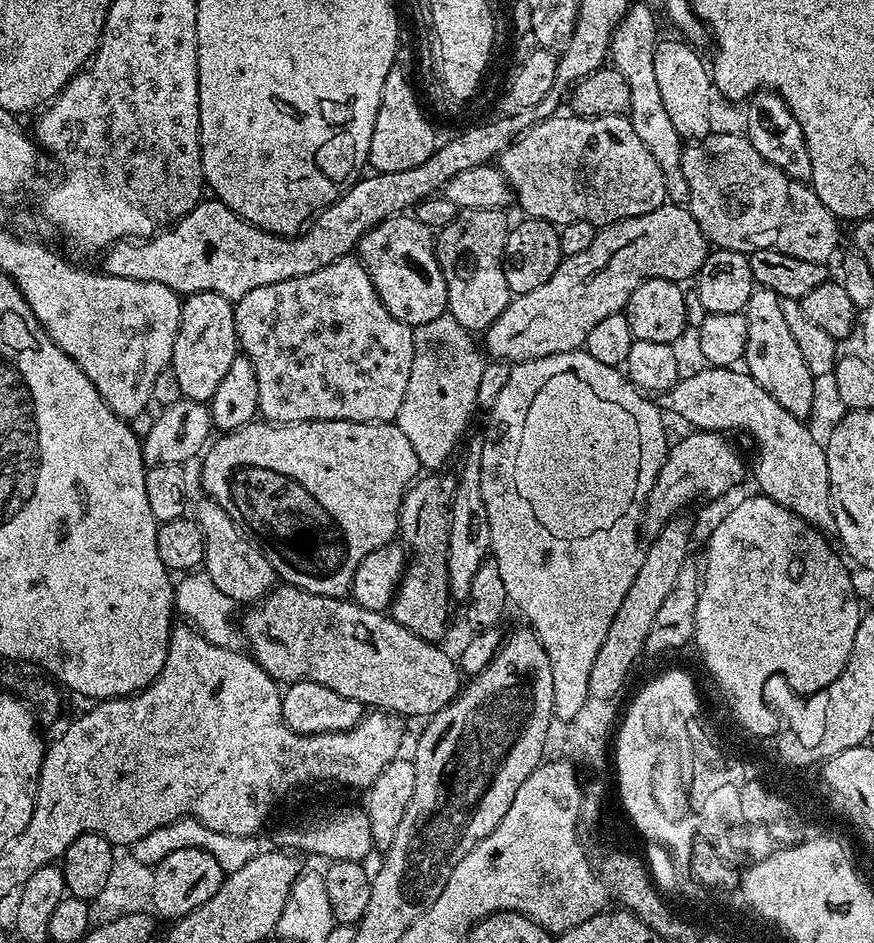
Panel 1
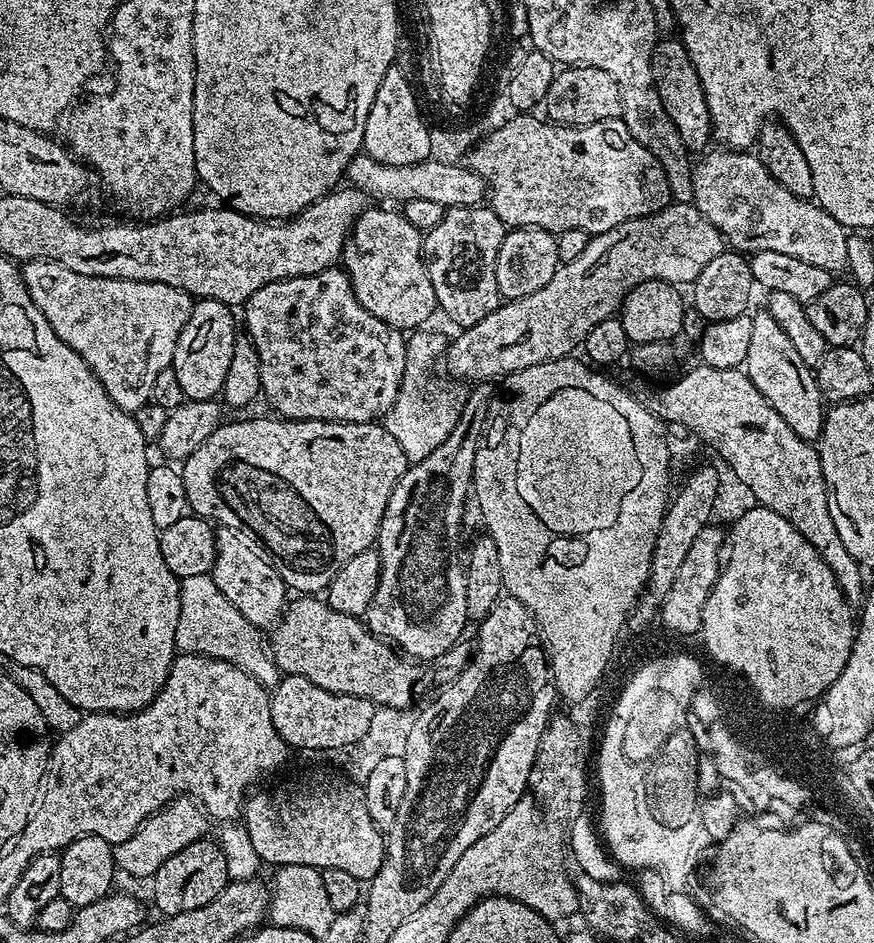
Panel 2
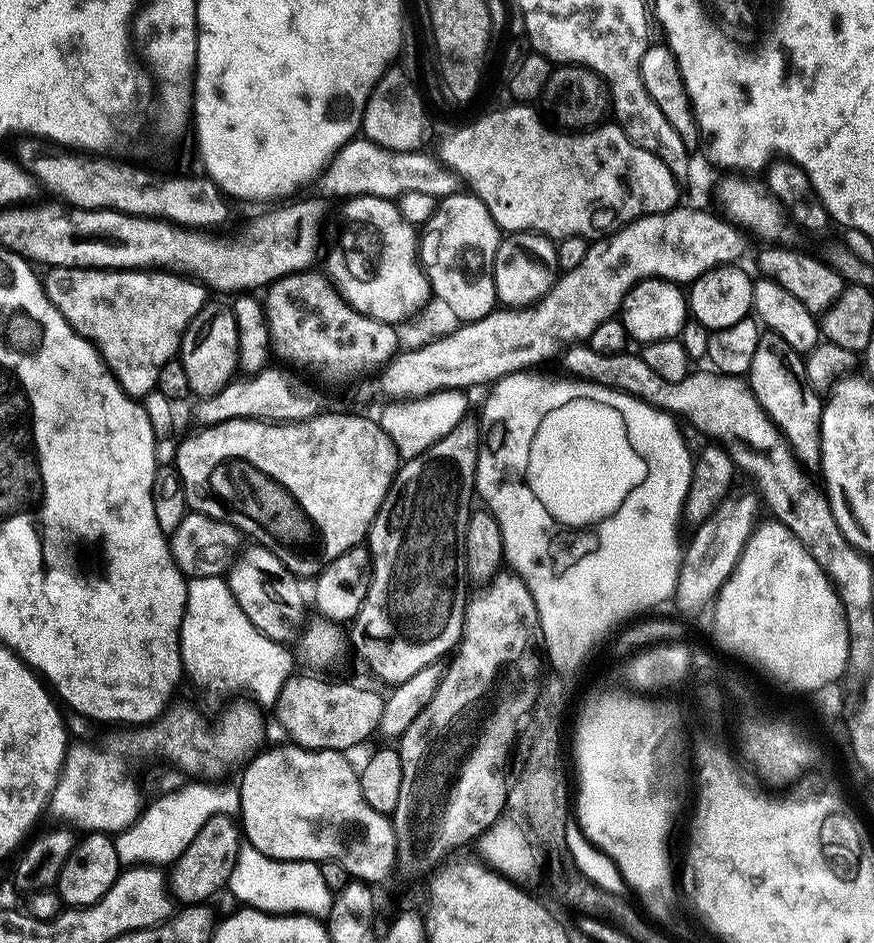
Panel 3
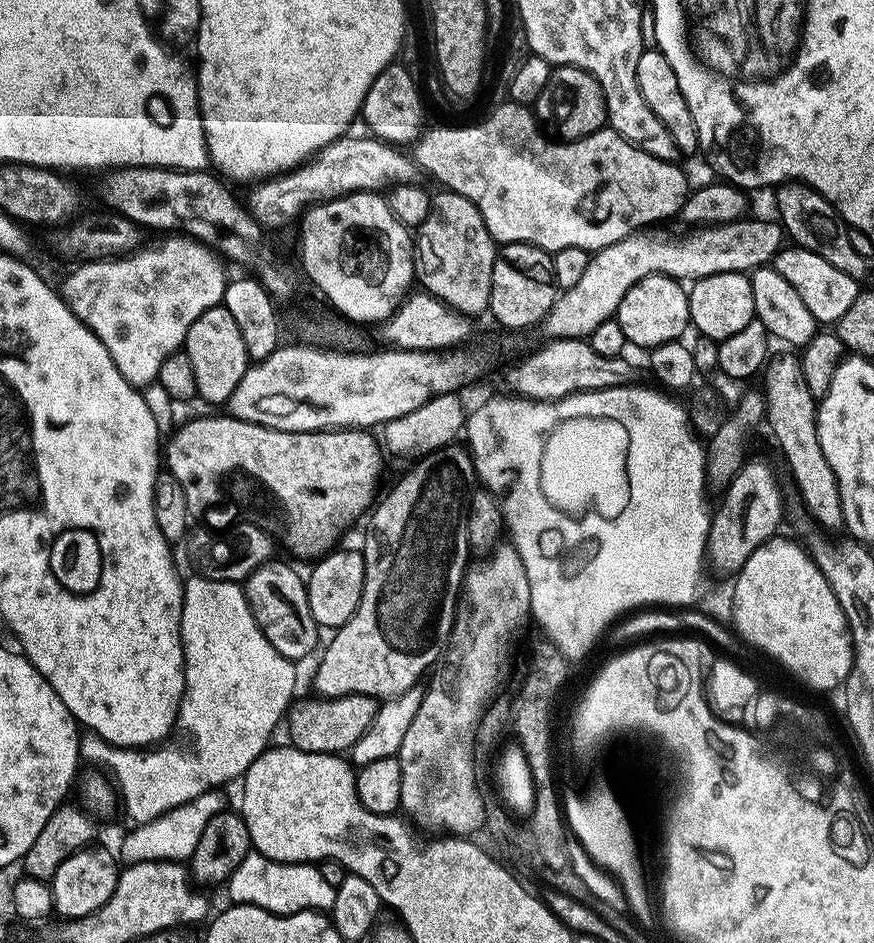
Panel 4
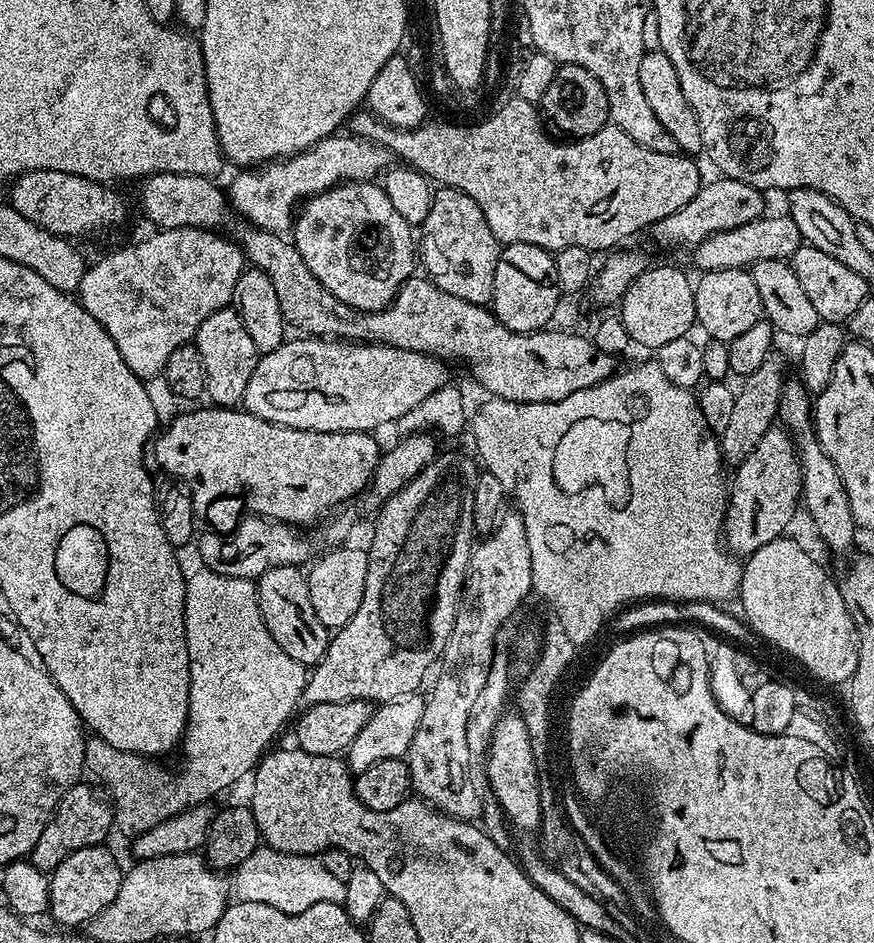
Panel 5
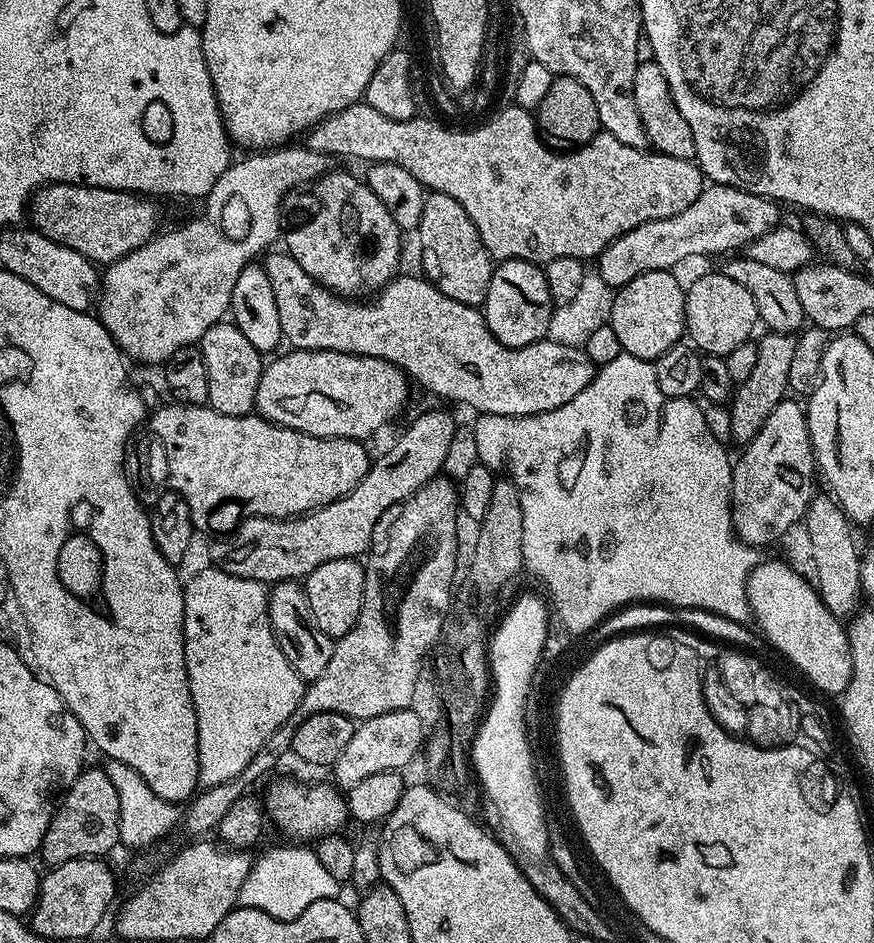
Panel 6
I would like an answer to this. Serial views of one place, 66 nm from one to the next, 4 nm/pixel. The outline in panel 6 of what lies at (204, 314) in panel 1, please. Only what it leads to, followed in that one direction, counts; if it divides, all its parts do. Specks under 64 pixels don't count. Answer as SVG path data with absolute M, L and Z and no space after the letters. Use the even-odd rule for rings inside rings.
M221 322L212 324L206 334L202 334L199 345L202 358L206 360L206 378L210 382L208 391L207 407L213 408L218 414L230 414L231 416L246 416L255 409L255 390L259 384L262 369L262 353L254 350L250 346L250 341L246 339L246 334L238 330L234 322Z

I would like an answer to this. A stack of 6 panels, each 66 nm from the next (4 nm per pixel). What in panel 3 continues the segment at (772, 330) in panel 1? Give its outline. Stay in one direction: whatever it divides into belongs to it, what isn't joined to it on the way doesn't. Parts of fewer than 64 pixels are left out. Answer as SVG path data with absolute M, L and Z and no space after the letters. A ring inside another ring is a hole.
M765 331L758 342L758 350L754 350L754 362L750 362L750 370L746 374L746 383L751 388L754 398L762 406L762 410L780 429L784 439L791 445L796 459L805 466L816 466L820 463L820 419L824 413L821 393L815 392L806 378L805 357L794 351L782 338L773 332Z

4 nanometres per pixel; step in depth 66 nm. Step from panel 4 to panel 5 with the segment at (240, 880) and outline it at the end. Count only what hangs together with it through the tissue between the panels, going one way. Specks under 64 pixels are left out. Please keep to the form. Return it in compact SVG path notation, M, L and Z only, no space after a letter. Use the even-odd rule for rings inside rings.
M261 846L257 848L255 854L250 858L246 858L244 864L239 864L236 869L231 873L230 876L230 896L235 903L238 904L265 904L271 908L277 908L279 912L285 912L287 916L297 916L299 912L305 912L310 910L310 906L315 904L335 904L337 902L343 901L344 898L344 886L345 881L339 876L334 876L332 873L328 873L323 866L323 863L315 855L310 856L294 856L287 852L276 852L274 849L267 846Z

